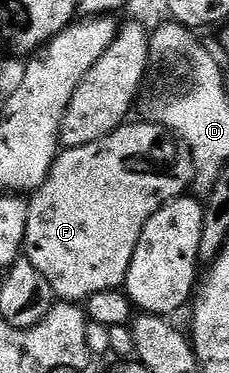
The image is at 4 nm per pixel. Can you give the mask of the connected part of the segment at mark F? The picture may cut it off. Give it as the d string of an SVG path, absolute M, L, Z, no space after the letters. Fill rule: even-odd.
M128 121L113 133L89 145L60 150L47 179L29 199L29 225L25 225L23 255L49 281L56 300L82 304L93 293L126 284L133 249L141 241L145 221L192 186L195 166L189 149L157 123Z

